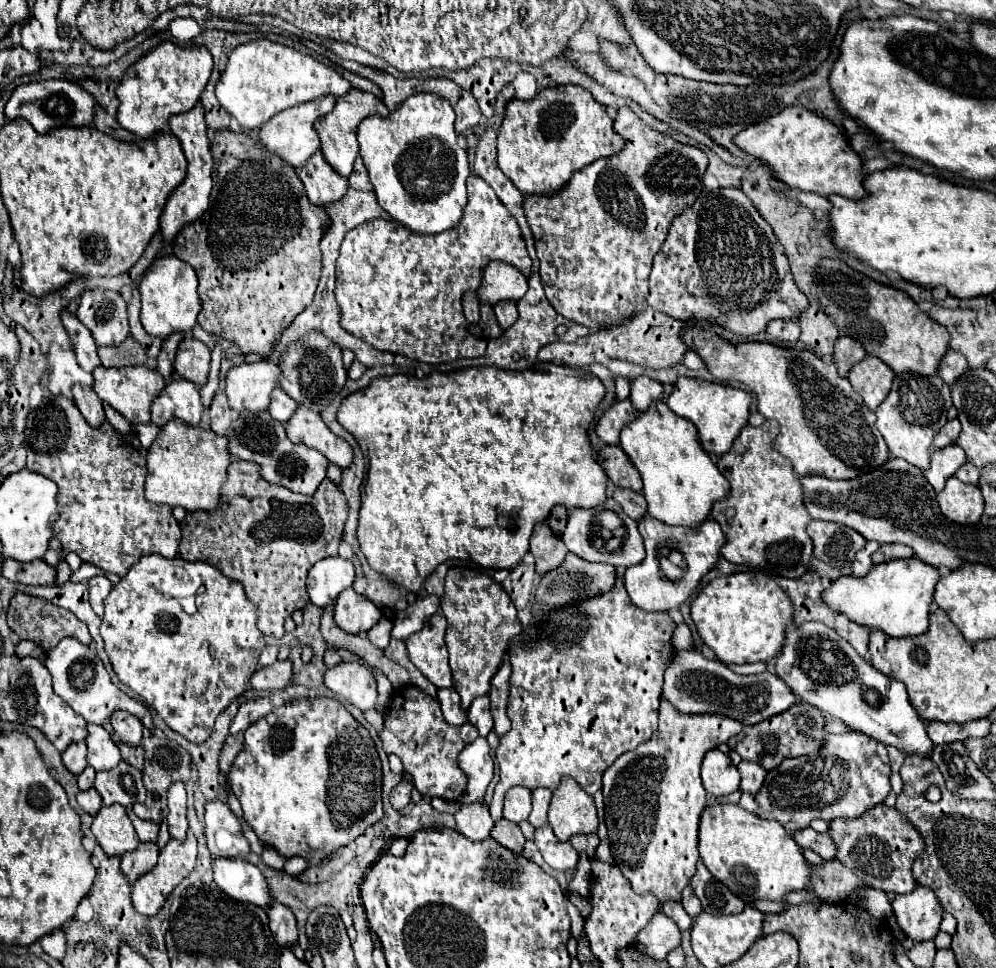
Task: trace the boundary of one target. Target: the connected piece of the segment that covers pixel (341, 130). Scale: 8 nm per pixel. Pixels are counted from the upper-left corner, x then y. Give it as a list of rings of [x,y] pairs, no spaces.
[[[352,88],[346,96],[340,96],[334,110],[320,116],[316,120],[316,130],[320,134],[320,148],[322,148],[322,154],[326,156],[328,164],[340,172],[340,176],[348,178],[350,172],[352,172],[352,166],[354,166],[354,160],[358,156],[358,140],[356,140],[356,126],[360,124],[360,120],[364,120],[366,116],[372,116],[372,114],[380,114],[380,116],[386,116],[390,114],[390,110],[382,104],[380,98],[376,98],[374,94],[370,92],[362,92],[358,88]]]

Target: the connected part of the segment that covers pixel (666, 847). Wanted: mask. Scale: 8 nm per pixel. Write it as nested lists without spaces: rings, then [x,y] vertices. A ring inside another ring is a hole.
[[[670,704],[660,706],[660,726],[650,740],[642,742],[636,750],[622,754],[604,772],[604,806],[606,826],[610,838],[610,850],[616,866],[630,880],[636,894],[654,894],[660,904],[682,900],[682,890],[688,886],[700,860],[698,854],[698,824],[706,806],[706,790],[700,780],[700,764],[708,750],[728,742],[742,730],[742,724],[734,718],[720,714],[682,714]]]

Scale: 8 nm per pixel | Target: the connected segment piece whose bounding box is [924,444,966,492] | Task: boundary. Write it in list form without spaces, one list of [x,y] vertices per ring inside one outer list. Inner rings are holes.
[[[950,444],[946,448],[934,450],[930,454],[930,468],[924,472],[926,480],[934,486],[936,492],[940,492],[946,484],[946,480],[966,462],[966,454],[958,444]]]

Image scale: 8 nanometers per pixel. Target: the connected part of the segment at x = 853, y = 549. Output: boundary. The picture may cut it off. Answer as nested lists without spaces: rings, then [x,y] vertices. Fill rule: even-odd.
[[[812,520],[806,532],[814,542],[814,556],[836,568],[842,568],[848,562],[852,564],[856,552],[866,544],[864,536],[834,522]]]

